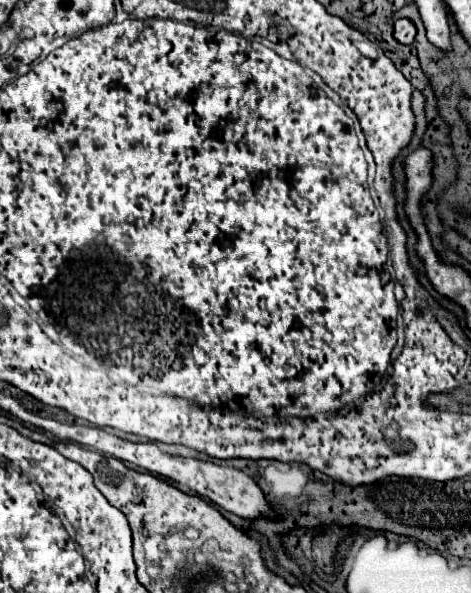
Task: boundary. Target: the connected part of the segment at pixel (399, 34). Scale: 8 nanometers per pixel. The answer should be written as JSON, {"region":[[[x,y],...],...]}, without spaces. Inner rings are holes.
{"region":[[[398,18],[394,24],[394,38],[402,44],[412,44],[416,36],[416,26],[408,18]]]}

